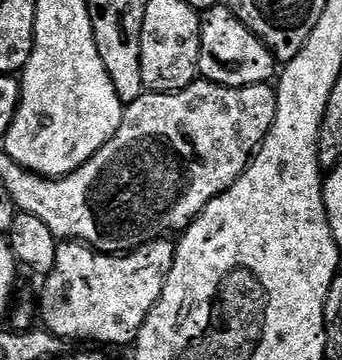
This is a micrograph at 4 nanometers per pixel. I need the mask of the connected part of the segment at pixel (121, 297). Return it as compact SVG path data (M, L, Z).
M161 237L123 255L103 255L100 251L93 251L82 243L61 242L58 261L54 261L54 269L43 280L44 288L40 291L38 319L44 330L54 333L65 341L93 339L96 343L135 344L136 335L142 329L150 309L154 309L154 305L162 297L166 277L174 265L176 243L170 240L171 238Z

